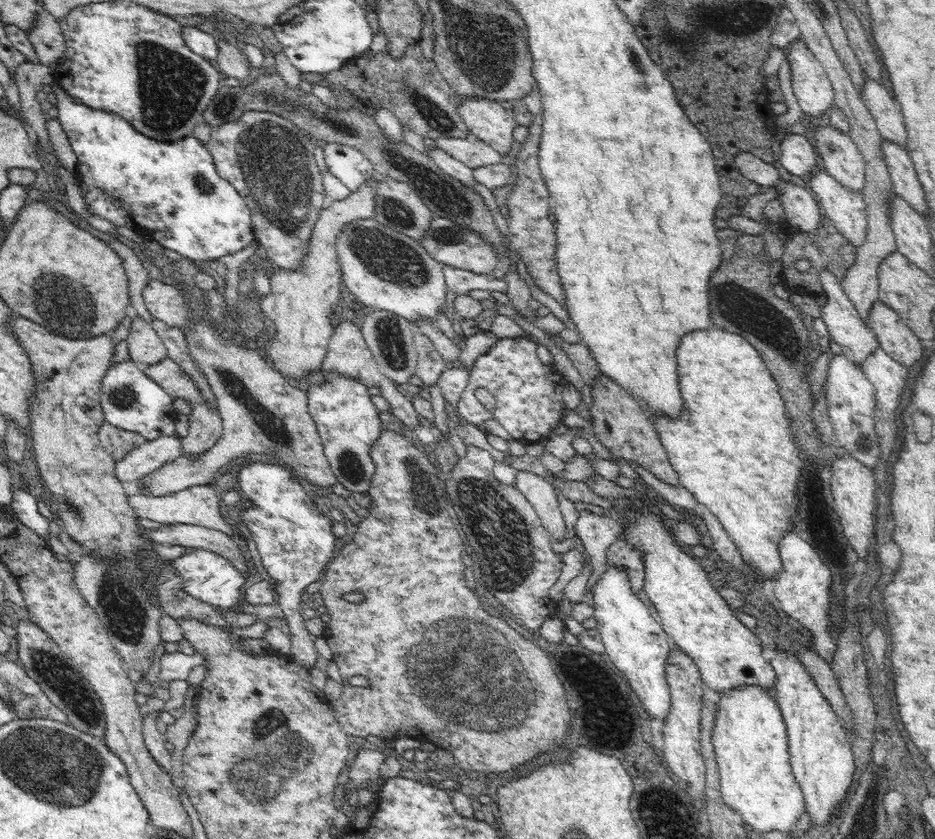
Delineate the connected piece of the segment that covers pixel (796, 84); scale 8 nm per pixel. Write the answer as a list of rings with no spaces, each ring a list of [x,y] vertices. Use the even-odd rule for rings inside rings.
[[[798,37],[787,44],[786,52],[787,61],[792,69],[792,88],[802,112],[809,114],[810,117],[824,114],[830,106],[835,104],[835,94],[832,83],[827,78],[820,61],[816,59],[814,53],[807,47],[807,44]]]

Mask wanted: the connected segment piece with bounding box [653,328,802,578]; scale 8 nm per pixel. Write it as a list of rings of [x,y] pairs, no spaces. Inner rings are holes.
[[[700,330],[694,334],[686,334],[686,338],[682,338],[682,346],[678,346],[678,374],[682,374],[682,382],[680,382],[680,390],[682,390],[682,398],[686,402],[686,406],[682,408],[682,414],[678,418],[674,418],[674,422],[654,422],[655,430],[658,432],[660,441],[667,452],[667,457],[678,472],[681,485],[684,485],[694,498],[700,504],[704,504],[724,526],[724,530],[728,532],[728,536],[736,542],[742,558],[752,564],[762,578],[772,576],[774,572],[779,572],[782,568],[782,561],[778,551],[780,538],[785,536],[784,532],[788,530],[790,524],[788,520],[792,518],[792,510],[796,506],[796,486],[798,486],[798,478],[800,478],[800,468],[802,468],[802,460],[800,460],[800,452],[794,444],[794,438],[790,434],[790,422],[786,422],[786,408],[784,408],[784,400],[778,394],[778,388],[774,386],[774,380],[768,374],[766,364],[762,362],[760,354],[750,346],[750,342],[746,342],[742,336],[738,334],[730,334],[726,330]]]

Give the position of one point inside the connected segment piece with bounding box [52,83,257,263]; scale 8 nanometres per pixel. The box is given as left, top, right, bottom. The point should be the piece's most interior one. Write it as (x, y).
(184, 205)

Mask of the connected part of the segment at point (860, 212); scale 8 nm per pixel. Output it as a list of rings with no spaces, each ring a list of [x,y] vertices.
[[[825,170],[811,175],[808,185],[818,198],[821,212],[839,230],[840,237],[859,247],[867,235],[866,203],[861,191],[847,189]]]

